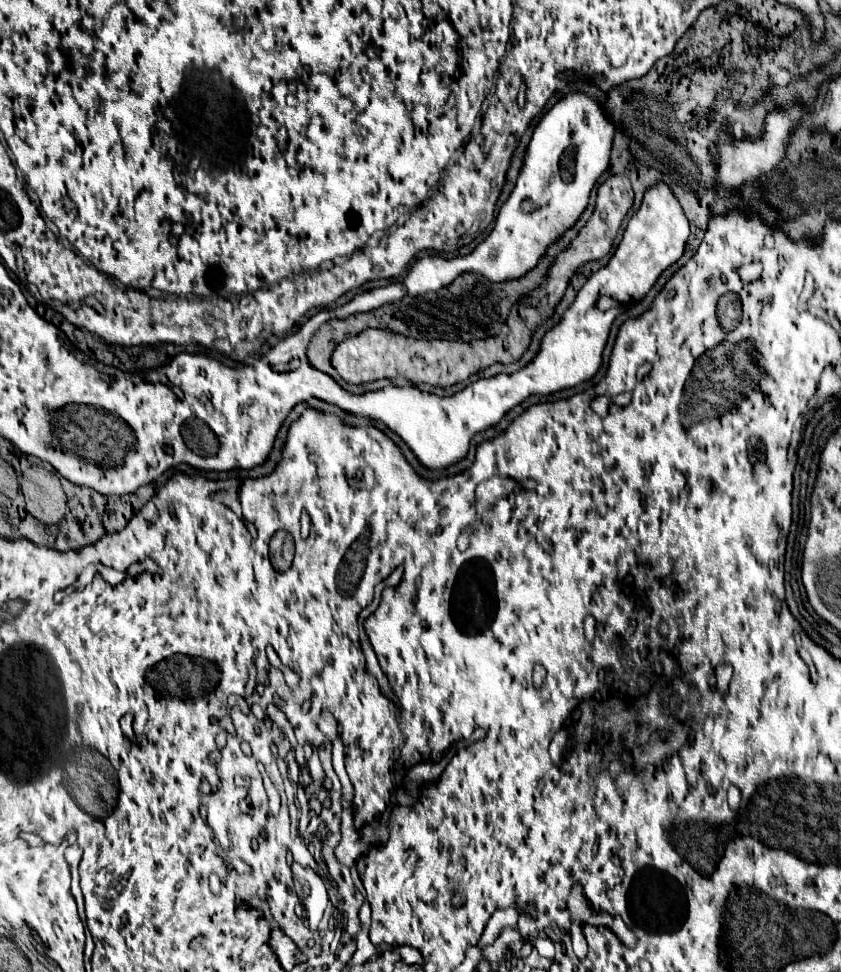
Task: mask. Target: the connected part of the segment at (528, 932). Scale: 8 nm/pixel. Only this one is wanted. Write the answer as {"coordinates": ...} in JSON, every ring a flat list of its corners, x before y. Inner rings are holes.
{"coordinates":[[522,913,518,916,518,928,522,939,529,941,535,934,535,920,530,915]]}

